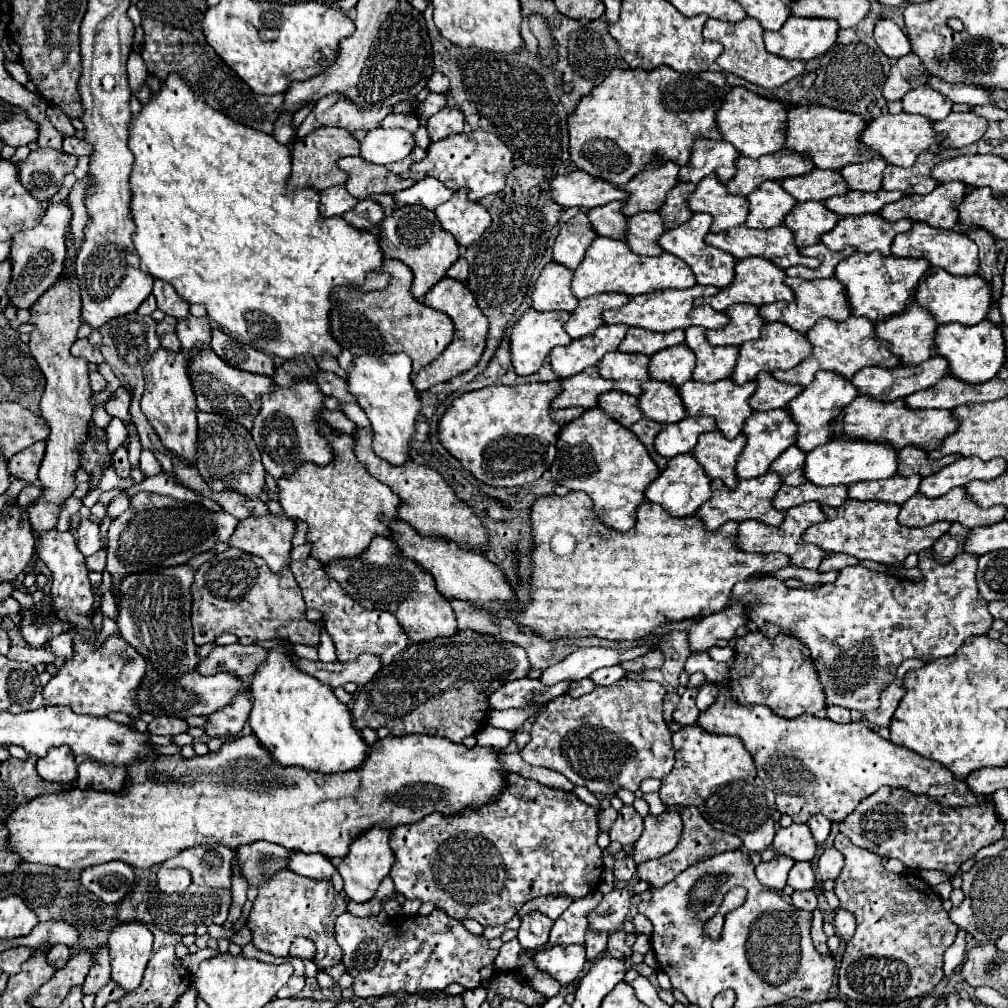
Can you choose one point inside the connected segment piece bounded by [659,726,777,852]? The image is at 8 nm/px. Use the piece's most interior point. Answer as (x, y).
(716, 774)

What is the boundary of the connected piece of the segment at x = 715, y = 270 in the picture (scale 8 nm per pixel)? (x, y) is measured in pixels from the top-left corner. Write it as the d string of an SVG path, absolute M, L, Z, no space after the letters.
M695 214L687 224L681 224L673 230L667 230L661 238L659 238L659 244L665 252L671 252L675 256L679 256L681 260L685 260L693 274L697 276L697 282L699 284L711 284L711 286L719 286L719 288L725 288L733 282L735 278L735 258L731 254L725 254L723 250L717 250L713 246L709 246L705 242L705 236L709 234L709 226L713 222L713 216L709 214Z

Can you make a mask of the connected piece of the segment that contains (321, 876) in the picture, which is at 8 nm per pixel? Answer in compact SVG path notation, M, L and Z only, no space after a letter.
M291 852L289 868L295 874L313 878L313 880L331 880L337 868L331 864L329 858L321 854L303 854L303 852Z

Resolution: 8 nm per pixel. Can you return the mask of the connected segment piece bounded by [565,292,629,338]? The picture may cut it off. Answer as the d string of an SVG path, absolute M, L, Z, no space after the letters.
M595 294L591 298L585 298L579 302L577 310L571 314L571 318L565 322L565 330L569 332L571 338L581 338L593 334L599 326L605 324L601 314L609 308L619 308L627 304L629 296L627 294Z

